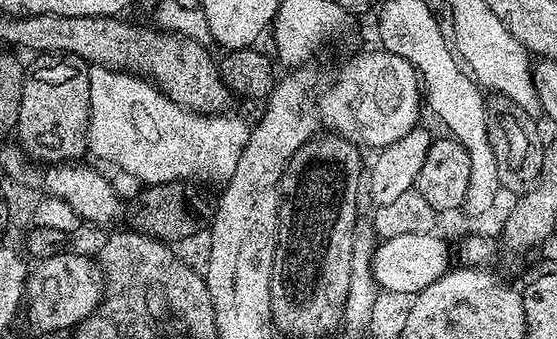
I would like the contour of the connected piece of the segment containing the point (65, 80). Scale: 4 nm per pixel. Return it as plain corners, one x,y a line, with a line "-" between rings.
45,53
26,66
21,87
21,107
17,126
18,144
32,162
44,161
44,166
75,163
88,152
87,128
90,125
89,79
92,66
77,55

